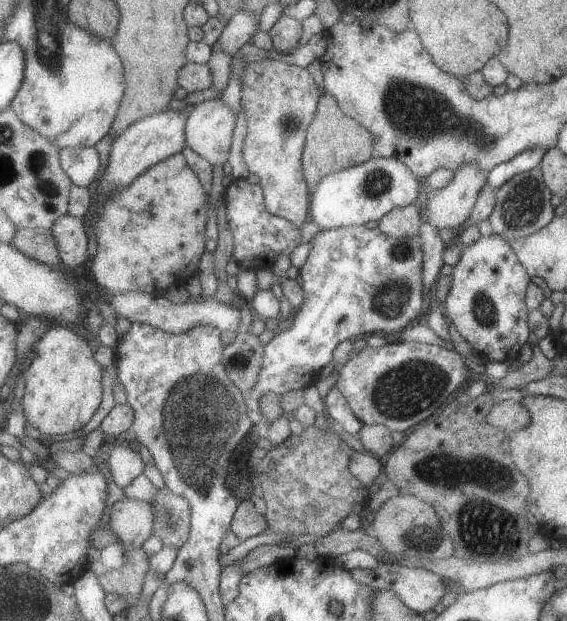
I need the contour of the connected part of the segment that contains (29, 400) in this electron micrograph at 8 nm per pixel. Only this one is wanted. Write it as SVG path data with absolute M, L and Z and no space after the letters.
M59 324L49 325L35 344L38 356L24 370L23 415L26 423L48 437L84 428L104 398L104 369L94 359L88 340Z

